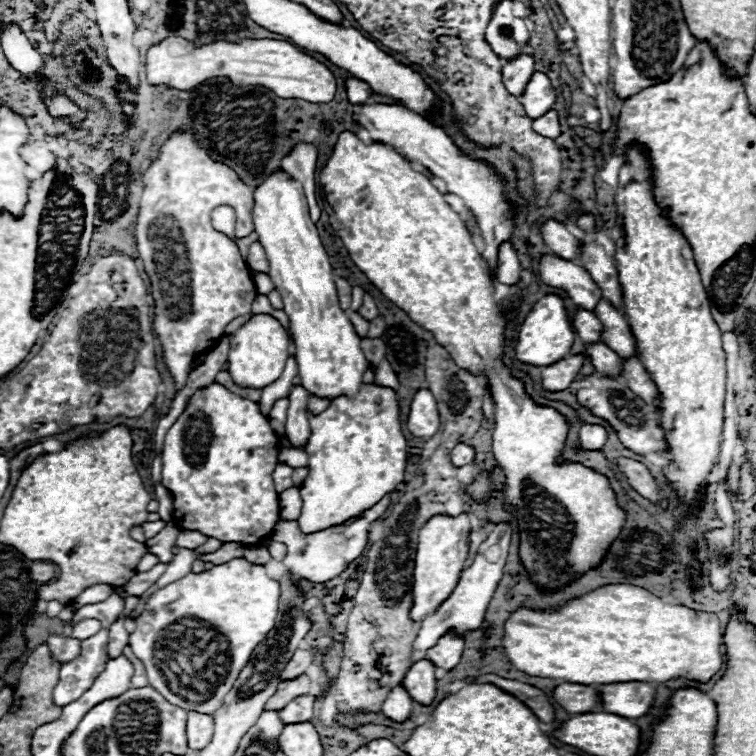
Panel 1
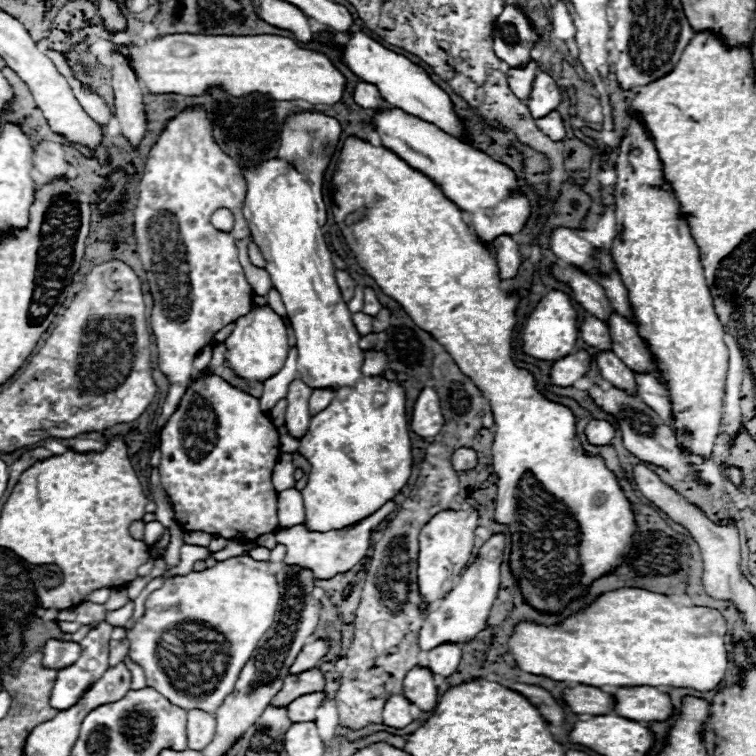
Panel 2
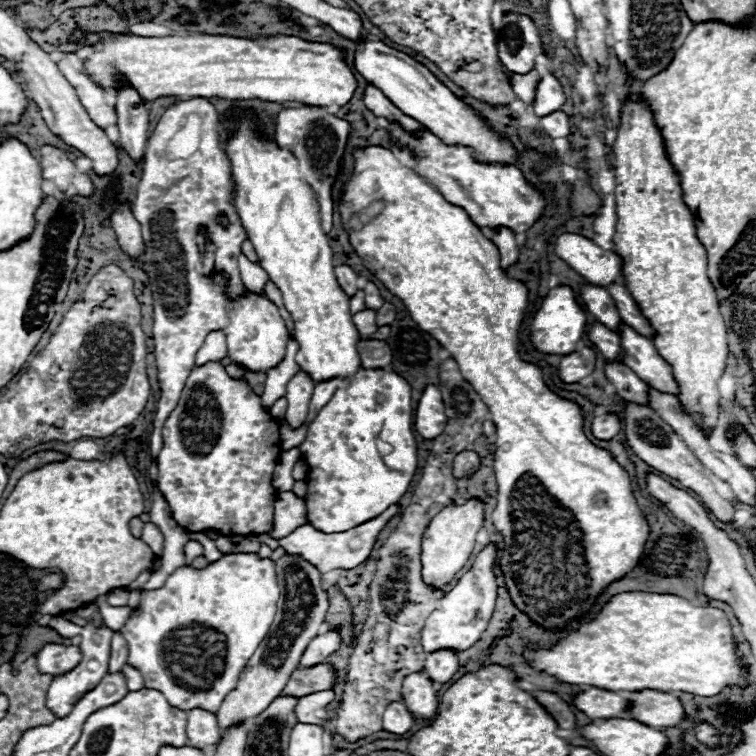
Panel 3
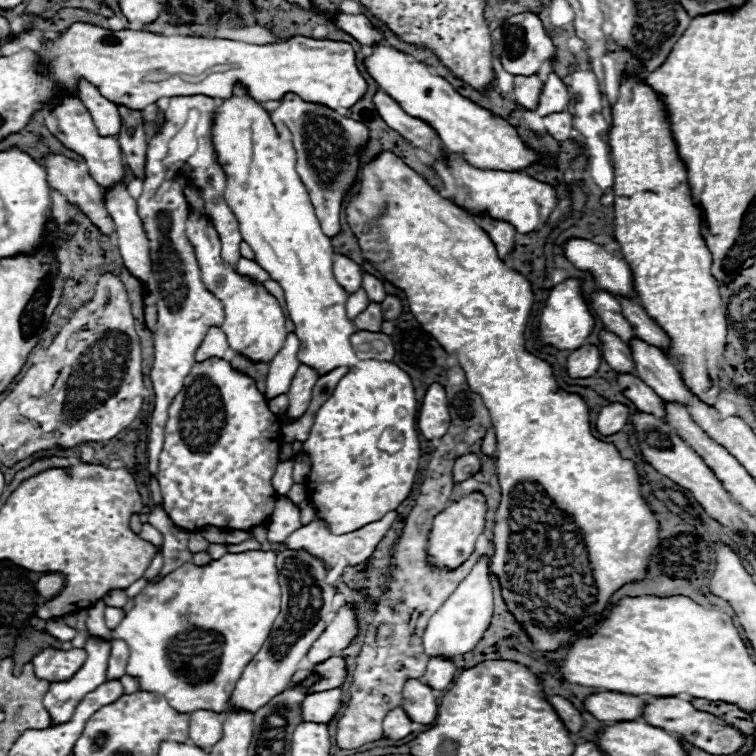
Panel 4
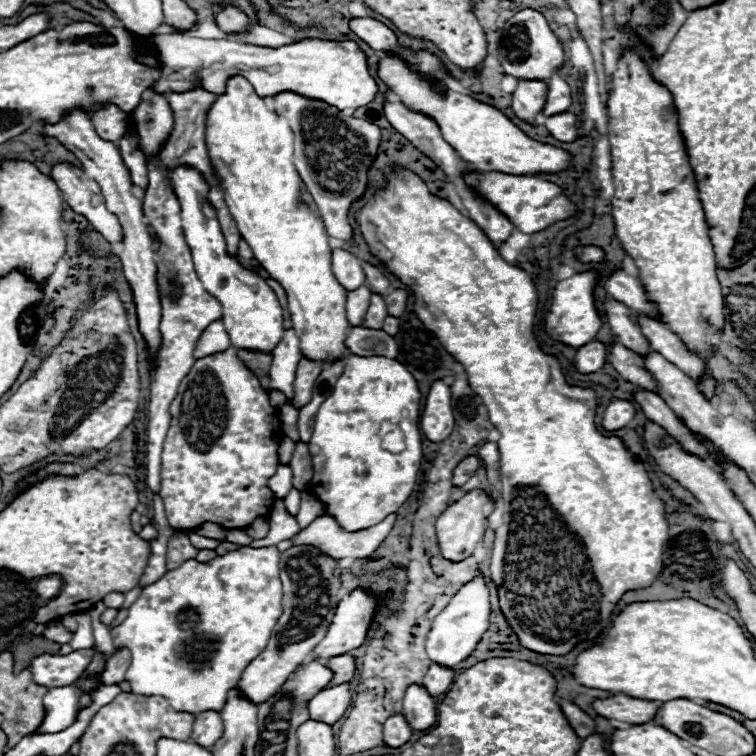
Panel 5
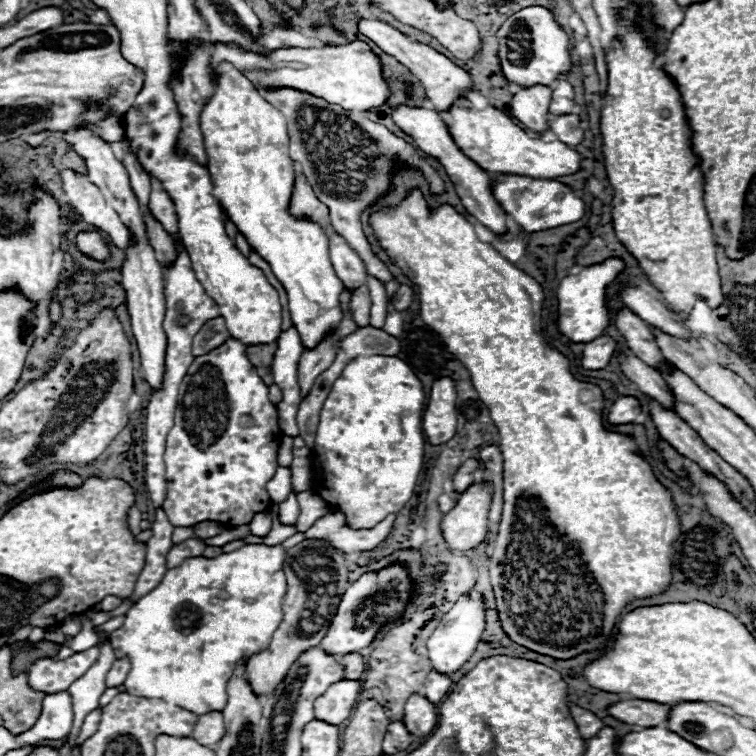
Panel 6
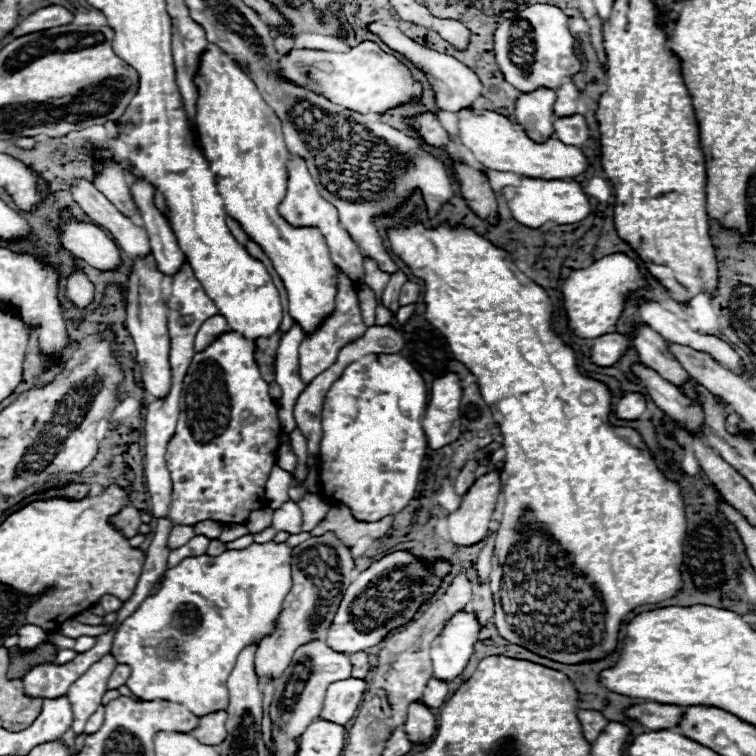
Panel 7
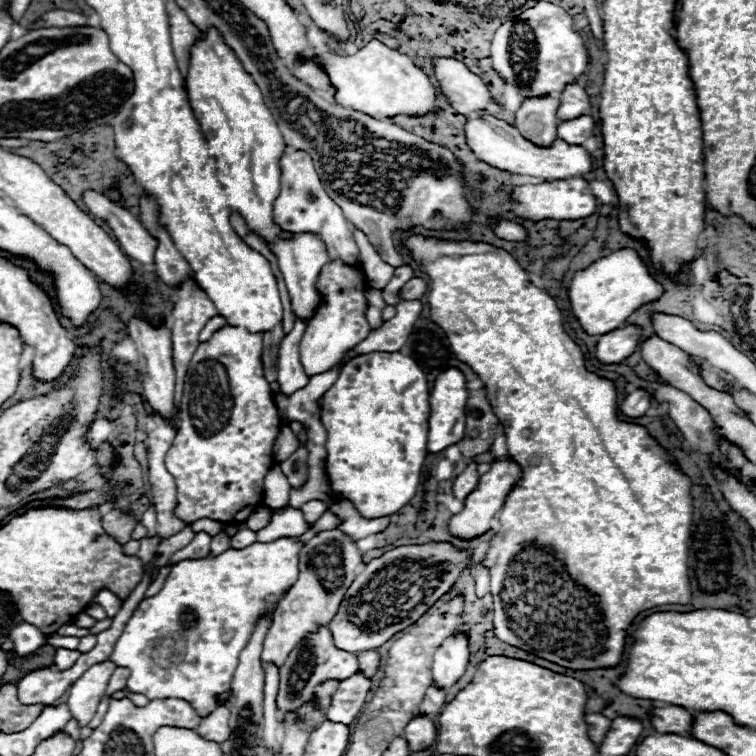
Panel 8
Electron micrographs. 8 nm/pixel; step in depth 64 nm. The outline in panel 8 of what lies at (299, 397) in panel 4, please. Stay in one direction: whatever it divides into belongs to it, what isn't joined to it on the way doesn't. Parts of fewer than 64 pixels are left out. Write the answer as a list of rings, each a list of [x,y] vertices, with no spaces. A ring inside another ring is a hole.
[[[330,260],[326,268],[322,268],[316,280],[316,290],[322,294],[322,304],[316,308],[312,320],[308,322],[308,328],[300,344],[302,366],[306,368],[308,376],[322,374],[336,366],[350,348],[360,344],[360,340],[364,340],[370,334],[370,326],[366,320],[368,288],[370,286],[362,264],[350,266],[342,260]]]

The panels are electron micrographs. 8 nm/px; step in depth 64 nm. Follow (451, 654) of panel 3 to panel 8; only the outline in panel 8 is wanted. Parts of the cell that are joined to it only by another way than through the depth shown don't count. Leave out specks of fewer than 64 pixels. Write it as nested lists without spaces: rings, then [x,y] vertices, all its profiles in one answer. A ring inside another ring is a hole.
[[[430,686],[426,690],[426,696],[422,700],[422,704],[418,706],[418,714],[426,714],[426,716],[438,716],[442,706],[444,706],[444,698],[446,698],[446,692],[436,688],[436,686]]]

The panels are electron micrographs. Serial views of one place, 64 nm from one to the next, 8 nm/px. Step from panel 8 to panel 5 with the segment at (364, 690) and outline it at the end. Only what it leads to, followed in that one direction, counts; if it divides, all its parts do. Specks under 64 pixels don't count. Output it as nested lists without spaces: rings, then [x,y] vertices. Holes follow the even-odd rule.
[[[348,682],[326,688],[310,700],[310,718],[326,720],[326,724],[334,724],[346,714],[350,702],[352,702],[352,692]]]

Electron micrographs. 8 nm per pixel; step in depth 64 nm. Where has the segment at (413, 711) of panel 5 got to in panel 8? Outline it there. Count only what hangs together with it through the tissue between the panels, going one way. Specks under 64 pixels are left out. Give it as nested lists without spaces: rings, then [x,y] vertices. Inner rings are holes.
[[[414,716],[402,736],[408,740],[410,752],[420,752],[420,750],[426,750],[434,744],[436,726],[428,716]]]

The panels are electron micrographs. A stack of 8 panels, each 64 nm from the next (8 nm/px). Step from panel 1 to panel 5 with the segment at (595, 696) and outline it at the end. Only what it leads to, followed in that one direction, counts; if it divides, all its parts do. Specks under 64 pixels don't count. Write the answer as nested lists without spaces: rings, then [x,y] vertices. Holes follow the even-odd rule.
[[[614,694],[608,700],[596,700],[594,710],[608,718],[608,720],[620,720],[628,724],[648,724],[654,722],[656,712],[660,704],[652,700],[640,700],[640,698],[630,698],[622,694]]]

